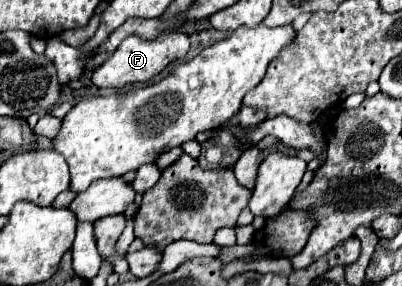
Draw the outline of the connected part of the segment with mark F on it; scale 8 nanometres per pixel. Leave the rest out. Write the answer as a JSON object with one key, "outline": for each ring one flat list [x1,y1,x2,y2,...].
{"outline":[[170,32,168,36,160,36,156,40,142,40,138,36,128,36,120,44,120,48,112,54,112,58,94,70,92,82,98,88,122,88,128,84,148,82,150,78,160,74,170,62,184,58,188,54,188,48,190,48,190,40,182,32]]}

